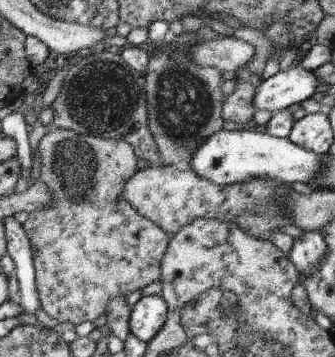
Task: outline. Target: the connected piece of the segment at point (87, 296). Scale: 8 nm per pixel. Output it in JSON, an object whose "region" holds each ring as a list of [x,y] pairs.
{"region":[[[54,128],[41,138],[39,142],[39,153],[41,159],[41,177],[43,184],[47,186],[47,190],[51,192],[51,204],[47,208],[41,208],[29,213],[29,218],[22,225],[22,228],[29,238],[30,246],[35,250],[33,254],[34,270],[36,273],[36,286],[41,298],[41,305],[45,313],[51,317],[51,320],[58,322],[73,324],[77,327],[83,322],[92,322],[95,318],[103,316],[107,312],[107,306],[111,300],[117,296],[126,296],[131,292],[139,289],[144,289],[151,283],[159,281],[160,267],[163,254],[167,251],[169,245],[169,238],[167,234],[153,224],[150,219],[144,218],[123,198],[123,186],[133,178],[137,172],[138,158],[135,155],[134,149],[131,144],[128,144],[124,139],[109,139],[99,136],[81,135],[75,133],[73,130]]]}

